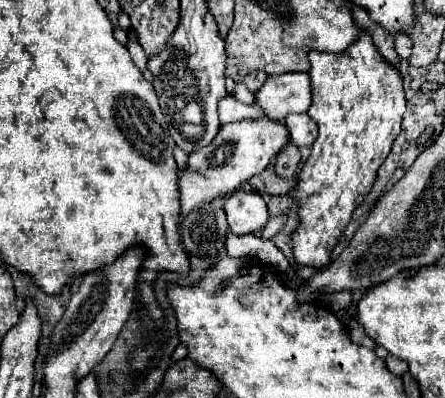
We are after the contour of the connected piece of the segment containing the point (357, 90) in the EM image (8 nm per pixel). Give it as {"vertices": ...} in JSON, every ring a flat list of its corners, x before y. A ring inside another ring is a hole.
{"vertices":[[360,30,358,40,354,40,344,52,330,54,330,52,308,52,310,60,310,82,312,82,312,104,308,108,308,116,318,124,318,138,312,144,312,154,306,160,300,184,290,192,290,196,298,198,300,202,300,228,292,234,292,248,294,258,300,266,326,266,330,262,330,252,334,250,338,236,348,226,354,208,366,198,370,192,376,170,390,154,392,142,400,134,402,116,406,112,406,82,394,64,386,62,378,48,374,46,370,34]]}

